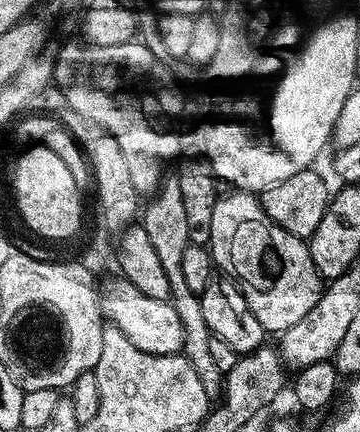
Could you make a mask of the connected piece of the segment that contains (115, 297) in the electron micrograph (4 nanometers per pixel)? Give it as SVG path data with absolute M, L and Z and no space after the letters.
M124 276L109 278L99 286L101 296L101 312L106 323L112 324L139 348L139 352L152 354L179 354L185 344L183 324L179 324L179 316L175 313L172 301L151 300L151 296L143 296L135 284L128 282Z

